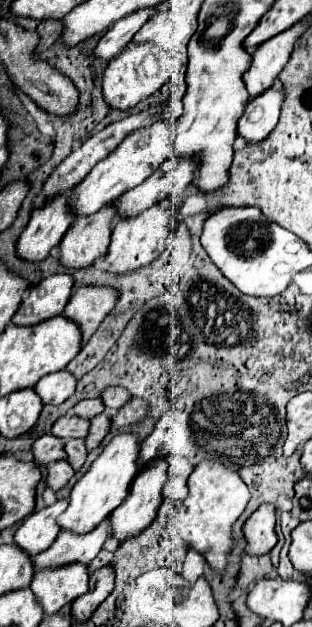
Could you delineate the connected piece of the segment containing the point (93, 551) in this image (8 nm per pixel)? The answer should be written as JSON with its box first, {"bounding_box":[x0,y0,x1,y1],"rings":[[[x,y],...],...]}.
{"bounding_box":[32,520,110,574],"rings":[[[108,520],[102,522],[102,526],[94,528],[90,534],[72,536],[72,534],[60,532],[48,550],[32,556],[34,574],[40,570],[46,570],[46,568],[58,568],[58,566],[74,564],[74,562],[88,564],[92,558],[96,558],[96,554],[100,552],[102,544],[108,540],[108,536],[110,536]]]}

